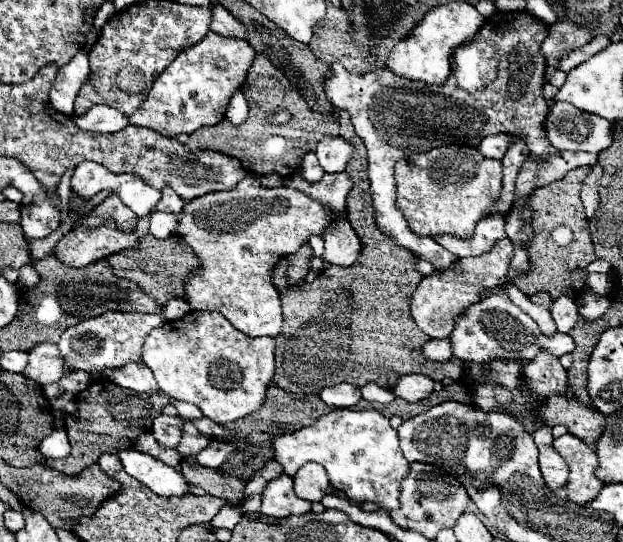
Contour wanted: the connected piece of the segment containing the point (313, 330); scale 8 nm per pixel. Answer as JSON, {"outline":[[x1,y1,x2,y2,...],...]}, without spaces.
{"outline":[[340,112,340,136,356,142,356,158,350,160,346,172,354,184,348,194,348,220,362,242,360,262,352,268,328,266,312,282,288,288,288,294,282,298,282,332,274,338,274,384,294,394,318,394,320,388,340,382,348,382,356,388,366,382,394,388,404,374,424,374,436,382,444,378,458,380,462,376,462,362,458,358,452,356,448,362,430,364,420,352,430,338,414,322,410,298,422,274,414,268,416,256,398,246,376,226,372,194,368,192,366,146,362,146,356,136,346,112]]}

